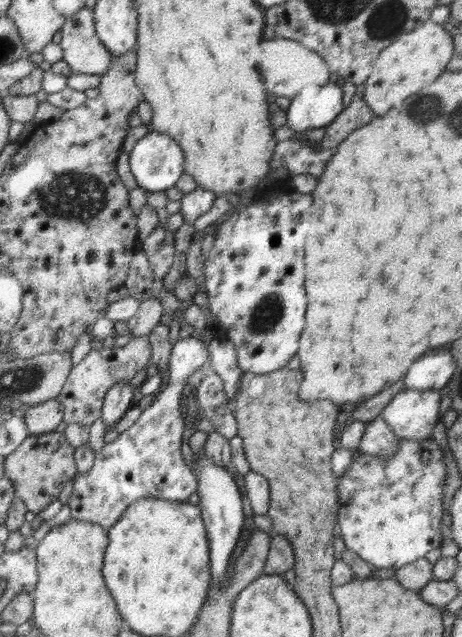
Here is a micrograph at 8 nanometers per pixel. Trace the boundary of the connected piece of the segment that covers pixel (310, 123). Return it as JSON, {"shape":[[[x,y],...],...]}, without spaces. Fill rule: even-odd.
{"shape":[[[340,82],[307,85],[291,100],[286,125],[296,132],[326,127],[344,110],[342,96]]]}

